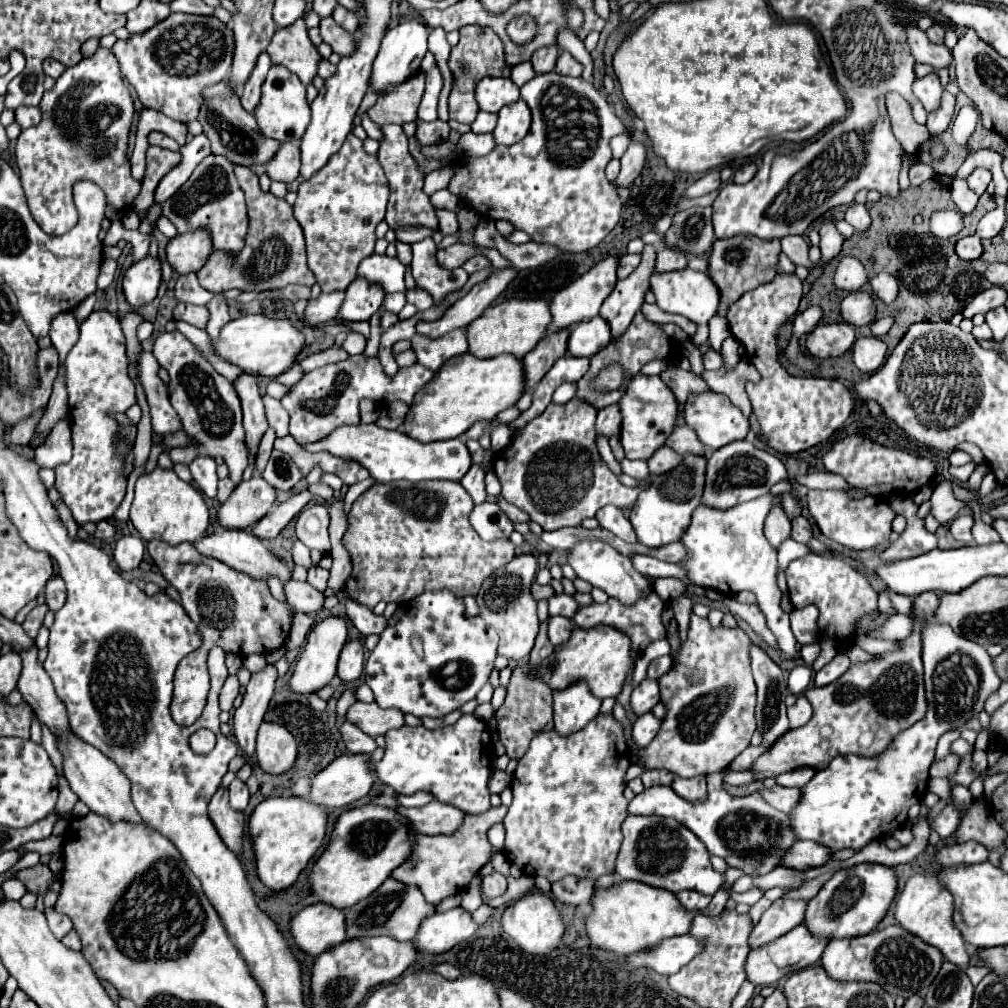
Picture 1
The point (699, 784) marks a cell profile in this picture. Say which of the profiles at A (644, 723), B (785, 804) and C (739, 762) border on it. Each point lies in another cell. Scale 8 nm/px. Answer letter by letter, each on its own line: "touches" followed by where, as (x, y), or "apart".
A: apart
B: apart
C: apart

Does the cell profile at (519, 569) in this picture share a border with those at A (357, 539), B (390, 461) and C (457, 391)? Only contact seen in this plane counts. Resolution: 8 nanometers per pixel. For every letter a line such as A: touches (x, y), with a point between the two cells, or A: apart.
A: touches (493, 571)
B: apart
C: apart

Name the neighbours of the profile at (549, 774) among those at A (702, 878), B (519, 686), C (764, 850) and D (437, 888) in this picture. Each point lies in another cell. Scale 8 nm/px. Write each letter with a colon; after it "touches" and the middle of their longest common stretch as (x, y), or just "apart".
A: touches (620, 843)
B: touches (531, 740)
C: touches (626, 808)
D: touches (505, 814)

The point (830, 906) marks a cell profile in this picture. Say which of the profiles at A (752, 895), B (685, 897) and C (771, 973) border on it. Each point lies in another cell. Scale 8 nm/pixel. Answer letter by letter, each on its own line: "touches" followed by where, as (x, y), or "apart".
A: apart
B: apart
C: touches (814, 935)

